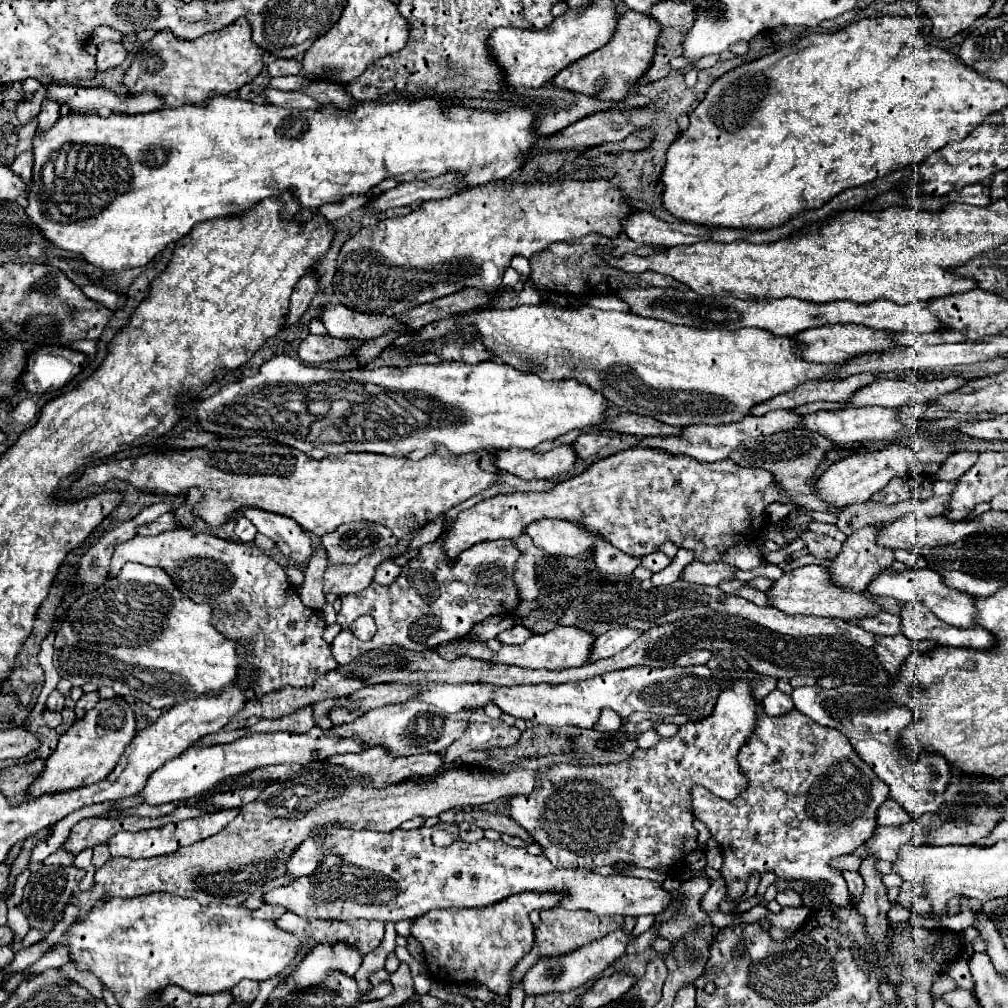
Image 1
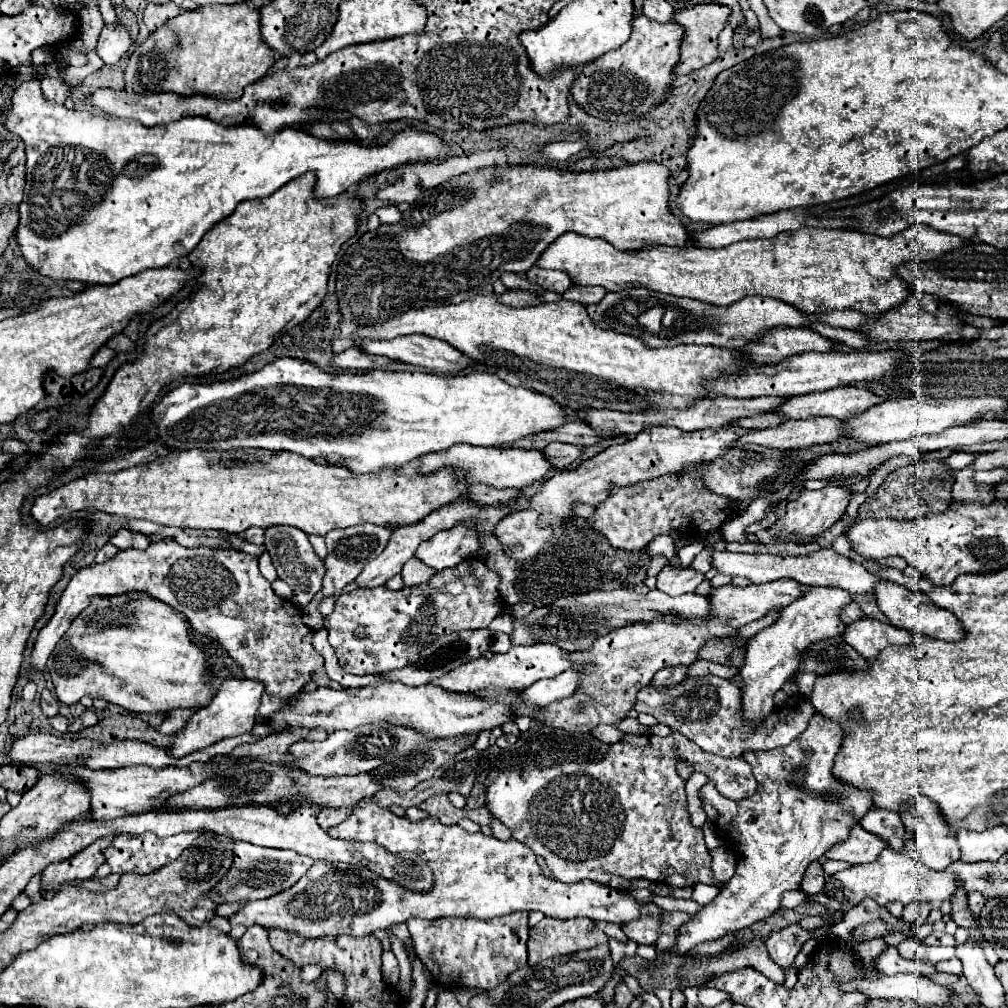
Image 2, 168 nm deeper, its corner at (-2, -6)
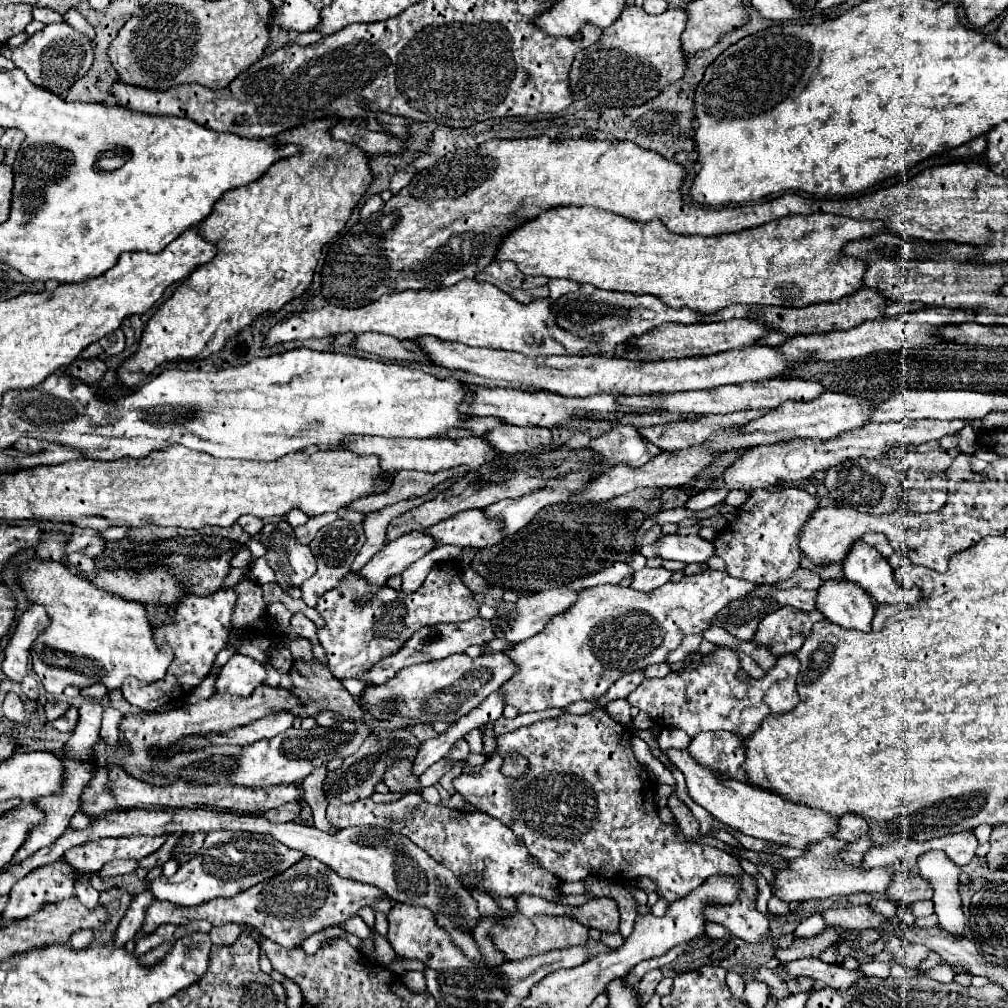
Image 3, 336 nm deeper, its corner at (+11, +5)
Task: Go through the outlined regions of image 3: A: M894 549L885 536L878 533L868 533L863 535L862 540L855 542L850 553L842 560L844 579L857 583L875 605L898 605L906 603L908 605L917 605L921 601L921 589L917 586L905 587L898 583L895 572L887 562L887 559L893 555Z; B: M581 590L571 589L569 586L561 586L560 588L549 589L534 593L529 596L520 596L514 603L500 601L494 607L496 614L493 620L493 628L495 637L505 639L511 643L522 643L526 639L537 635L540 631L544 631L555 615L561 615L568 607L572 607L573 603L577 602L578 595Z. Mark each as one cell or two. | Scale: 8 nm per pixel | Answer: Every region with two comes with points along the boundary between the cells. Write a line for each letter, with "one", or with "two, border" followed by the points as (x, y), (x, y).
A: two, border (861, 540), (875, 548), (886, 559)
B: one

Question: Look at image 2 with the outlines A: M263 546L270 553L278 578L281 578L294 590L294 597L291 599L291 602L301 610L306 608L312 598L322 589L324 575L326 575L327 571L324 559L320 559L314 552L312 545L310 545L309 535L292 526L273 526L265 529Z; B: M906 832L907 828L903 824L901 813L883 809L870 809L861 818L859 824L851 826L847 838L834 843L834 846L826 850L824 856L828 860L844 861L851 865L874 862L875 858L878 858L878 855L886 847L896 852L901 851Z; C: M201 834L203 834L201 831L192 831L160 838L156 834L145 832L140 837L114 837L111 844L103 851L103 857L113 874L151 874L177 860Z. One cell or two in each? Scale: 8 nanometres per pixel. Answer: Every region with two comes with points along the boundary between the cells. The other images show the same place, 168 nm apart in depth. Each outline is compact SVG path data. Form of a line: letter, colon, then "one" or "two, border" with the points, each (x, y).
A: one
B: two, border (858, 825), (879, 837), (887, 846)
C: one

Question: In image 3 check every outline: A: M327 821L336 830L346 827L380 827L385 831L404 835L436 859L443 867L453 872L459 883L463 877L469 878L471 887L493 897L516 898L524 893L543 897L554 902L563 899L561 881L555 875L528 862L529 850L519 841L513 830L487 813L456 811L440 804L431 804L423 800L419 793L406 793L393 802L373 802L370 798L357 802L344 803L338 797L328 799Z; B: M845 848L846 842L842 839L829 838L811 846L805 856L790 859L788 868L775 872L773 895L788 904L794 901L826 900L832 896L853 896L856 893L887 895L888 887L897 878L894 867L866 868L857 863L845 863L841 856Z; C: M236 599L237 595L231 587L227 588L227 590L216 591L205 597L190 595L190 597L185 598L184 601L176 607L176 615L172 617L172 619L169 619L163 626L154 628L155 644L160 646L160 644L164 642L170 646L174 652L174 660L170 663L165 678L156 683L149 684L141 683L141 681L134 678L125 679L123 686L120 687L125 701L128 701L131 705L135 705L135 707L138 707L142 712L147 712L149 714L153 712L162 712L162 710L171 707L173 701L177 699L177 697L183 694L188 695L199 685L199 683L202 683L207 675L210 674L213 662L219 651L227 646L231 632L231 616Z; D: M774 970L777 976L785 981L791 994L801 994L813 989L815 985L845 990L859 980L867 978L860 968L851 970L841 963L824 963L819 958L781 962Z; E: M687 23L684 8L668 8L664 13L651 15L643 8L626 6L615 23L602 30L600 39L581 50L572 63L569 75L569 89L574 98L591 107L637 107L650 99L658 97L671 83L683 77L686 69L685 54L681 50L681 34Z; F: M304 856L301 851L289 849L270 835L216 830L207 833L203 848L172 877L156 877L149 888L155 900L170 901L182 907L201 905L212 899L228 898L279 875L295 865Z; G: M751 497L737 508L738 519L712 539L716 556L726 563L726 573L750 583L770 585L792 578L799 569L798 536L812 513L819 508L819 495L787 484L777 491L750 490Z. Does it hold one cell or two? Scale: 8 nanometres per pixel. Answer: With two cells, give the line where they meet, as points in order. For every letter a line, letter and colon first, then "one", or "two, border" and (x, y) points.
A: one
B: one
C: one
D: two, border (785, 963), (785, 968), (792, 975), (805, 975), (815, 984)
E: one
F: one
G: one

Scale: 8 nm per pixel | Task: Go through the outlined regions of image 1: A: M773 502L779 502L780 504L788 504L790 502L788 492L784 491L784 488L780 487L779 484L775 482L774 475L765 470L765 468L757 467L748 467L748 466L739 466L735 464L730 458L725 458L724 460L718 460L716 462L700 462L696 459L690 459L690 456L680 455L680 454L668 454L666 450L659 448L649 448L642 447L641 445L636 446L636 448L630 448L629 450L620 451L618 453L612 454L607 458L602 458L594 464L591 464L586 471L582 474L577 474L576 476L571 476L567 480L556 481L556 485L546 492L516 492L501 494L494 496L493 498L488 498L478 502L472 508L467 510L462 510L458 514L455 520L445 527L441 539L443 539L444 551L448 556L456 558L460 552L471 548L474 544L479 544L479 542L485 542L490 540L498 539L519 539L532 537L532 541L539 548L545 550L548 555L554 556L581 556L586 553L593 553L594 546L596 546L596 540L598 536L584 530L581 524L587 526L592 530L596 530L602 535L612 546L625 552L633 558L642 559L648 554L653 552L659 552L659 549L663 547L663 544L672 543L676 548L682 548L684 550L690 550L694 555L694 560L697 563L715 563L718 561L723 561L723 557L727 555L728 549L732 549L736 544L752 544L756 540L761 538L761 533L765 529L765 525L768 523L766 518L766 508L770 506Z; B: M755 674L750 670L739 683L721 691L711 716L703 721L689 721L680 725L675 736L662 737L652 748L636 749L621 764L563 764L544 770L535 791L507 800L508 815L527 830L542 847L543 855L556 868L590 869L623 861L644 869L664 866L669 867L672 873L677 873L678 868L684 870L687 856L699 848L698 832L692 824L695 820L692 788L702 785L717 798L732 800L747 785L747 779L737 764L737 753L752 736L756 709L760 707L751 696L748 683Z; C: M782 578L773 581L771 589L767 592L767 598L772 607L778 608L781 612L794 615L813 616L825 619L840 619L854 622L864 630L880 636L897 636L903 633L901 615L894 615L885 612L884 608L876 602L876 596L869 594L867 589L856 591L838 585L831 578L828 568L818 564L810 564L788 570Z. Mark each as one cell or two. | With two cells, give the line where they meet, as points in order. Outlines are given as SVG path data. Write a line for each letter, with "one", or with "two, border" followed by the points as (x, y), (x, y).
A: two, border (580, 525), (568, 519), (543, 517), (532, 521), (525, 528), (525, 535)
B: one
C: two, border (884, 612), (857, 619), (854, 622)

